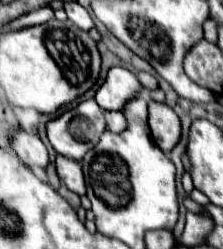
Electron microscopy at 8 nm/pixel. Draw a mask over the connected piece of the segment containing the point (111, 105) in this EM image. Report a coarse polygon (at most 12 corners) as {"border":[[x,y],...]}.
{"border":[[115,66],[95,100],[123,110],[143,86],[131,70]]}

